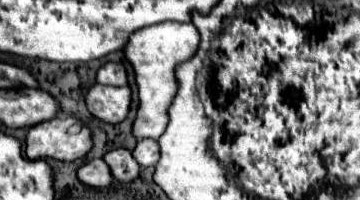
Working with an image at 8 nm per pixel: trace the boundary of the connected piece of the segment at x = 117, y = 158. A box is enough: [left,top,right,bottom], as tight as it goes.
[103,147,141,183]

